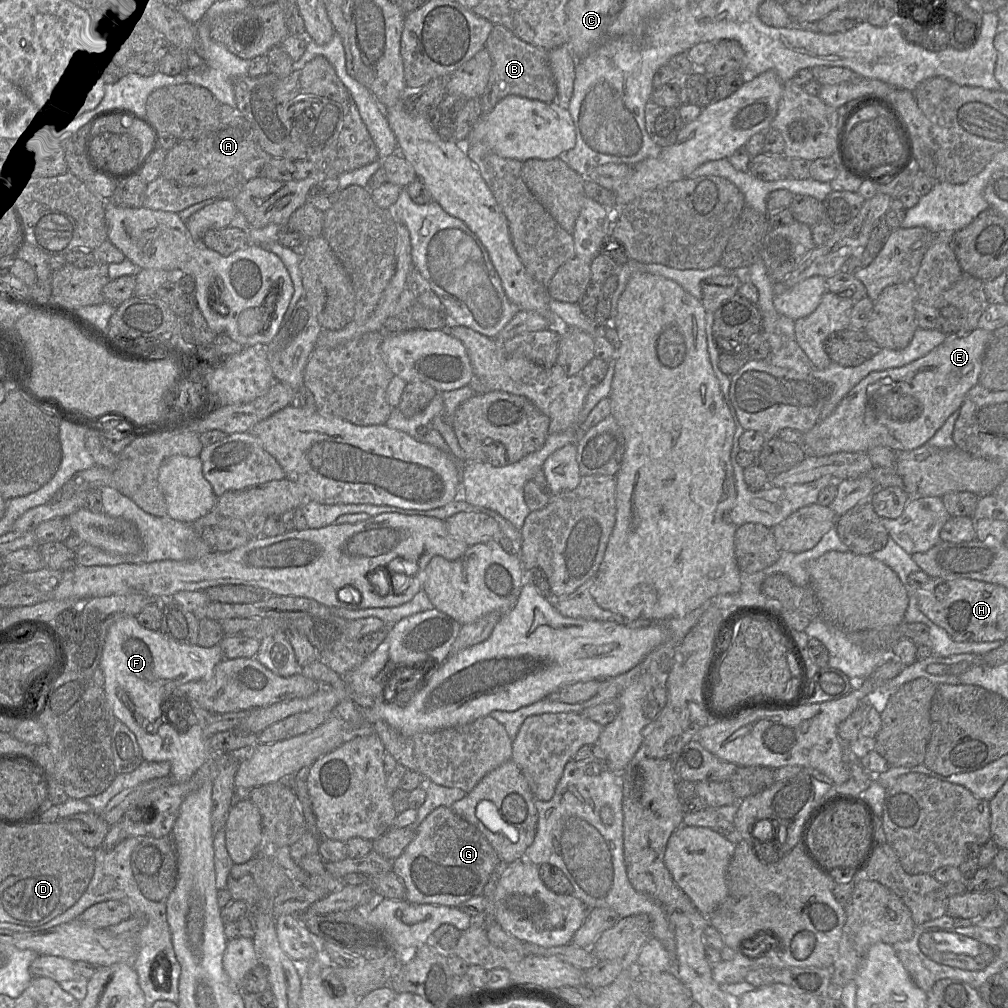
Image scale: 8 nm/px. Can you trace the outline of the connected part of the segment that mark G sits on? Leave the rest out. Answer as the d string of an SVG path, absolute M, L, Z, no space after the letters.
M439 806L424 818L411 842L393 860L392 871L403 880L406 901L457 907L483 893L491 872L500 860L476 826L458 816L450 807Z

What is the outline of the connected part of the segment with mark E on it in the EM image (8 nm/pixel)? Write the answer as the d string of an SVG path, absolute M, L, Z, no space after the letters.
M976 328L966 335L948 335L942 344L931 350L928 354L903 367L870 373L848 392L848 394L841 400L835 410L827 418L820 420L811 430L803 434L802 447L806 457L821 457L838 452L867 452L869 449L876 446L889 447L897 452L914 450L923 446L943 426L950 415L960 408L968 391L979 383L982 358L990 341L991 335L992 332L981 328Z

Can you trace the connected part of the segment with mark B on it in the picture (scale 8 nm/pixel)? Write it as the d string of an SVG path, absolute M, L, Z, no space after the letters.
M494 25L485 48L490 54L492 68L487 87L480 97L482 114L490 112L499 101L509 95L545 103L556 100L557 88L549 66L548 51L524 42L502 25Z

